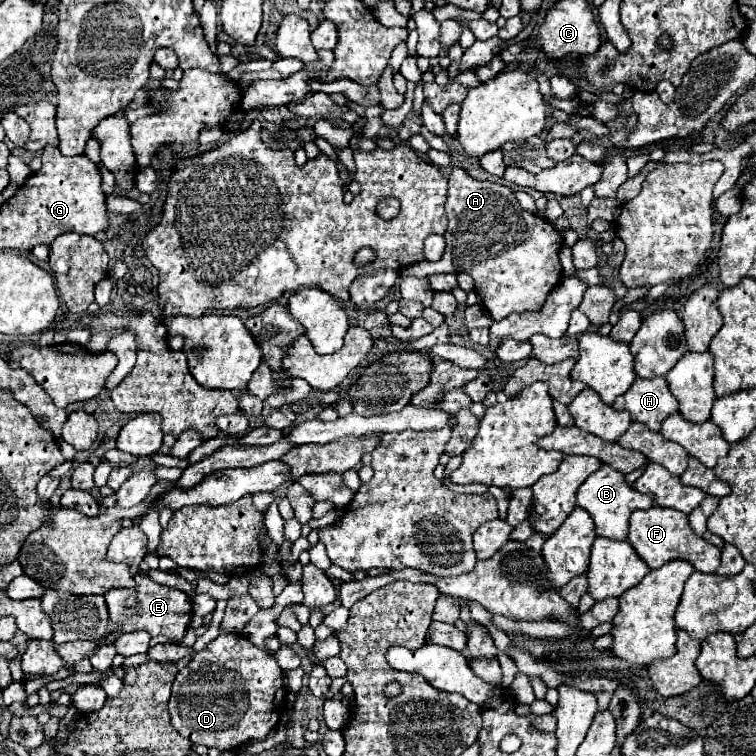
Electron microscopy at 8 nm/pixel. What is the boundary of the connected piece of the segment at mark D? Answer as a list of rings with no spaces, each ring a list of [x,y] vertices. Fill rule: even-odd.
[[[220,633],[200,653],[196,653],[184,669],[178,671],[172,683],[172,697],[168,701],[172,725],[182,737],[190,739],[192,743],[216,747],[220,751],[230,751],[248,741],[260,741],[268,735],[272,727],[278,725],[280,709],[274,707],[274,697],[282,691],[282,687],[284,673],[272,653],[258,649],[250,639],[240,633]]]

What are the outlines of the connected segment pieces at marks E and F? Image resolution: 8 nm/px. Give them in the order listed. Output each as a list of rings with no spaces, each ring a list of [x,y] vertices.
[[[140,573],[134,579],[136,579],[134,589],[112,589],[110,593],[104,595],[108,611],[110,611],[110,621],[122,625],[122,629],[118,633],[112,633],[110,637],[104,637],[102,641],[112,641],[112,639],[118,639],[118,635],[122,635],[122,633],[128,633],[128,631],[132,633],[136,629],[144,629],[152,637],[166,635],[166,637],[174,639],[176,643],[180,643],[190,625],[190,619],[192,619],[190,597],[186,593],[182,593],[180,589],[158,585],[150,577],[140,575]]]
[[[658,505],[646,509],[646,511],[634,511],[630,517],[630,535],[628,543],[634,547],[638,557],[650,567],[658,569],[668,561],[682,559],[692,563],[692,567],[700,573],[714,573],[720,565],[720,549],[710,545],[706,539],[698,537],[690,525],[688,517],[684,513],[674,513],[672,509],[658,509]]]

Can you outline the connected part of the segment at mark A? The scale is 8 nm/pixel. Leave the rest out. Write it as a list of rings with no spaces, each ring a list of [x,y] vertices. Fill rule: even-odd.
[[[456,167],[448,179],[448,231],[446,249],[438,263],[414,263],[402,269],[404,277],[430,277],[434,273],[468,273],[474,279],[474,289],[494,321],[510,313],[538,311],[546,297],[560,285],[558,251],[562,235],[554,225],[520,207],[510,187],[476,181],[464,169]]]

